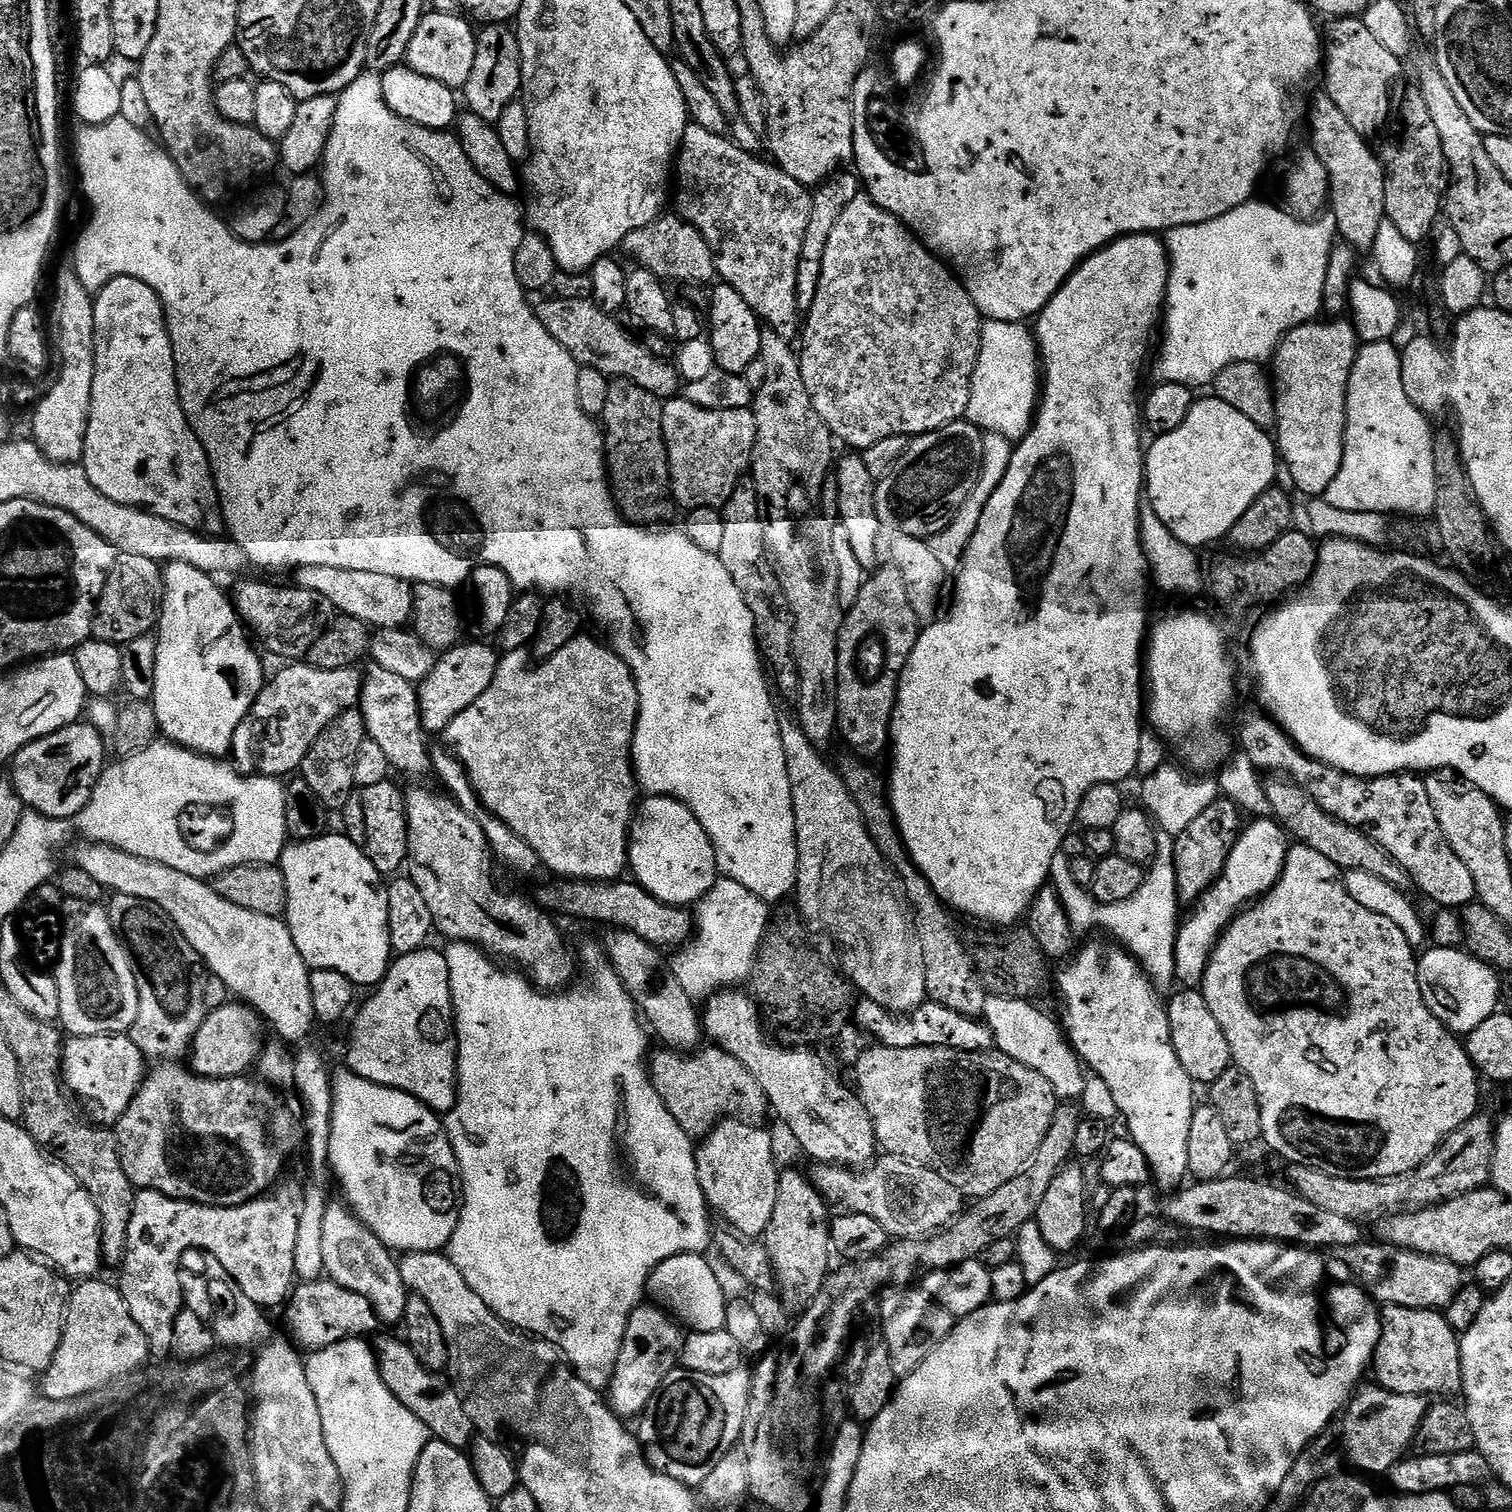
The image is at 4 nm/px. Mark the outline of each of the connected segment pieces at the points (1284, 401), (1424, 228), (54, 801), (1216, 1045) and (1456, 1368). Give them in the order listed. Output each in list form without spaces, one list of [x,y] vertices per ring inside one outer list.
[[[1332,318],[1324,322],[1328,324],[1320,323],[1303,324],[1286,333],[1270,361],[1270,379],[1276,394],[1274,440],[1278,445],[1278,456],[1290,468],[1296,492],[1305,498],[1323,497],[1330,482],[1338,478],[1338,470],[1342,470],[1344,427],[1348,424],[1348,383],[1362,343],[1351,319]]]
[[[1412,90],[1405,98],[1404,120],[1408,123],[1404,144],[1392,144],[1382,152],[1386,178],[1384,215],[1387,220],[1394,222],[1394,226],[1398,226],[1398,231],[1409,242],[1420,246],[1431,234],[1436,219],[1441,219],[1449,177],[1446,175],[1442,138],[1438,138],[1438,130],[1434,130],[1430,110],[1426,110],[1426,102],[1419,90]]]
[[[77,722],[24,747],[11,761],[10,779],[25,809],[40,812],[52,820],[72,820],[77,816],[92,797],[94,786],[106,767],[104,744],[105,737],[92,723]]]
[[[1180,990],[1180,993],[1166,1004],[1170,1034],[1174,1054],[1178,1054],[1178,1062],[1182,1062],[1182,1070],[1190,1074],[1197,1085],[1210,1086],[1228,1068],[1233,1067],[1230,1046],[1226,1042],[1226,1034],[1222,1034],[1222,1026],[1214,1019],[1210,1006],[1206,1006],[1206,998],[1200,990]]]
[[[1387,1306],[1380,1312],[1380,1341],[1376,1347],[1376,1353],[1372,1355],[1371,1371],[1376,1371],[1375,1383],[1394,1394],[1414,1394],[1415,1396],[1423,1396],[1425,1398],[1452,1398],[1452,1396],[1461,1391],[1464,1387],[1462,1382],[1462,1362],[1460,1361],[1460,1336],[1457,1331],[1452,1329],[1450,1322],[1447,1321],[1445,1313],[1440,1310],[1414,1310],[1406,1306]]]

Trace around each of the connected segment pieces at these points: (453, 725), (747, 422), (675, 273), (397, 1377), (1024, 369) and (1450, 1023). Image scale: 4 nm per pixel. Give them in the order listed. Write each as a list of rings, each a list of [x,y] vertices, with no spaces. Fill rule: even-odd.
[[[587,634],[575,636],[569,644],[562,646],[562,650],[558,650],[558,654],[548,660],[539,661],[535,665],[537,668],[532,668],[531,663],[533,664],[533,661],[523,647],[503,653],[498,670],[494,674],[494,682],[490,682],[486,694],[482,694],[482,698],[478,698],[474,706],[466,706],[466,710],[462,710],[462,714],[458,714],[454,722],[450,722],[448,729],[442,733],[443,739],[448,739],[447,747],[466,770],[481,804],[508,826],[518,838],[522,838],[534,850],[534,854],[538,854],[541,865],[547,871],[549,868],[550,871],[557,872],[560,878],[567,878],[569,881],[611,882],[621,879],[628,868],[628,834],[632,827],[634,809],[638,804],[638,785],[632,767],[632,735],[636,732],[640,703],[632,671],[607,643],[599,644]]]
[[[683,398],[663,401],[662,434],[668,451],[670,470],[670,496],[684,510],[693,508],[723,509],[724,503],[734,494],[737,484],[745,479],[752,462],[756,445],[756,419],[751,407],[738,410],[708,410]]]
[[[661,214],[654,222],[626,234],[622,252],[639,267],[650,270],[660,280],[672,284],[708,284],[717,279],[716,259],[702,234],[679,214]]]
[[[373,1335],[370,1343],[386,1390],[390,1390],[390,1394],[394,1394],[394,1398],[398,1398],[398,1402],[402,1402],[402,1406],[406,1406],[406,1410],[410,1410],[410,1414],[414,1414],[414,1418],[418,1418],[418,1422],[422,1422],[435,1439],[461,1450],[467,1449],[474,1439],[474,1429],[470,1414],[466,1414],[466,1406],[462,1406],[462,1398],[458,1398],[451,1379],[422,1366],[422,1362],[418,1362],[418,1354],[410,1350],[407,1339],[399,1335],[380,1335]]]
[[[988,320],[980,330],[980,353],[972,375],[970,406],[966,417],[969,424],[984,432],[997,432],[1013,442],[1024,439],[1032,428],[1038,411],[1038,397],[1042,392],[1042,365],[1038,359],[1036,337],[1027,323],[1011,324],[1001,320]]]
[[[1429,947],[1429,952],[1419,957],[1418,982],[1422,986],[1422,998],[1426,1006],[1430,1006],[1432,1013],[1439,1018],[1451,1032],[1467,1034],[1474,1031],[1486,1018],[1490,1018],[1498,1010],[1496,1004],[1500,1000],[1500,980],[1496,969],[1484,964],[1477,956],[1469,954],[1460,948]]]

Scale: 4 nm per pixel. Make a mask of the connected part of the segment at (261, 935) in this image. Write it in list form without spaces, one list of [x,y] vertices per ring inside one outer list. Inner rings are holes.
[[[80,842],[74,864],[91,874],[109,893],[146,898],[162,906],[178,930],[182,930],[186,942],[198,950],[207,971],[222,978],[237,1001],[255,1008],[267,1027],[281,1036],[277,1036],[281,1041],[296,1044],[311,1034],[312,1027],[317,1027],[314,998],[310,998],[310,969],[302,954],[298,954],[298,946],[294,946],[294,938],[281,917],[242,910],[242,906],[226,902],[211,883],[182,874],[182,870],[126,854],[109,844]]]

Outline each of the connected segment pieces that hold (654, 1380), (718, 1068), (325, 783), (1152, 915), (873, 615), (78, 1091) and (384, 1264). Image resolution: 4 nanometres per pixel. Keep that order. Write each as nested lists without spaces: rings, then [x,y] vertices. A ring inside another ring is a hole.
[[[641,1303],[630,1314],[620,1361],[617,1362],[616,1373],[612,1376],[610,1407],[620,1418],[636,1418],[643,1413],[658,1386],[662,1386],[667,1376],[676,1371],[680,1364],[680,1351],[684,1348],[685,1333],[681,1325],[663,1308],[648,1304]]]
[[[708,1046],[691,1054],[671,1050],[653,1051],[650,1056],[650,1075],[654,1090],[662,1098],[666,1110],[674,1114],[674,1122],[693,1138],[709,1136],[722,1120],[739,1118],[749,1122],[759,1121],[763,1112],[769,1111],[768,1100],[762,1086],[734,1058],[719,1046]]]
[[[359,707],[346,710],[338,714],[338,718],[334,718],[334,722],[330,722],[330,726],[322,730],[322,734],[318,734],[314,746],[310,746],[306,758],[300,763],[299,775],[306,782],[306,786],[314,790],[314,794],[325,809],[343,810],[353,792],[356,791],[354,761],[358,759],[358,750],[367,735],[366,722]]]
[[[1157,831],[1156,858],[1145,871],[1142,886],[1138,886],[1136,893],[1126,898],[1126,902],[1100,904],[1093,900],[1089,889],[1080,888],[1078,882],[1074,882],[1074,874],[1068,872],[1069,857],[1064,854],[1058,854],[1054,858],[1050,877],[1051,887],[1060,895],[1064,913],[1072,923],[1073,929],[1077,933],[1092,932],[1095,928],[1105,928],[1106,931],[1113,932],[1117,936],[1113,937],[1140,961],[1144,973],[1160,990],[1177,983],[1176,933],[1178,921],[1182,916],[1182,905],[1180,897],[1176,894],[1173,839],[1170,833]]]
[[[890,562],[885,563],[885,568],[877,567],[865,579],[862,594],[858,594],[854,606],[844,612],[837,640],[836,727],[839,739],[848,743],[852,751],[849,753],[860,758],[880,756],[883,752],[885,755],[890,744],[892,711],[896,709],[896,689],[921,631],[920,621],[914,610],[910,610],[910,598],[906,598],[906,578],[902,578],[902,570]],[[873,634],[884,642],[884,673],[877,680],[865,682],[856,671],[856,652],[860,643]]]
[[[98,1034],[65,1039],[62,1083],[78,1104],[80,1099],[83,1115],[97,1126],[115,1126],[144,1084],[145,1075],[144,1055],[134,1046],[131,1035]]]
[[[343,1202],[329,1203],[325,1210],[322,1223],[322,1255],[326,1266],[324,1267],[327,1279],[346,1290],[354,1290],[354,1294],[362,1294],[370,1306],[374,1306],[377,1316],[385,1325],[399,1325],[406,1314],[406,1302],[410,1295],[408,1288],[402,1282],[400,1265],[397,1257],[383,1244],[378,1237],[370,1231],[362,1221],[352,1213],[351,1208]]]

